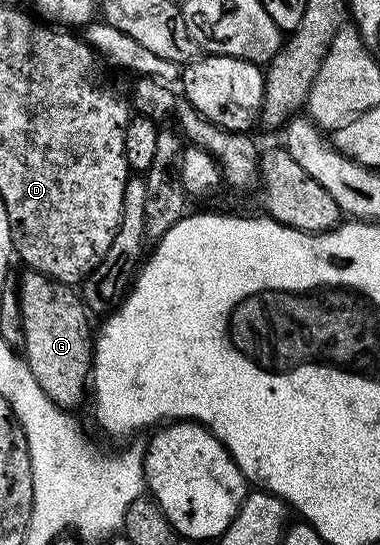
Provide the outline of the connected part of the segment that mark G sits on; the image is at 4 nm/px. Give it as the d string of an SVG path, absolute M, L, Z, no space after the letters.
M30 270L24 271L24 276L20 275L18 277L19 282L19 301L21 302L21 318L23 325L25 326L25 342L21 349L21 355L24 360L26 360L29 370L33 370L33 378L37 378L37 386L41 386L41 390L45 390L45 394L49 394L49 398L53 401L58 408L64 410L75 410L79 403L83 400L83 395L88 395L89 392L89 381L91 378L91 358L93 355L93 324L87 321L89 318L89 312L87 308L84 307L84 303L81 299L80 293L76 291L74 287L70 284L63 284L60 280L54 280L49 278L45 274L40 272L33 272Z

